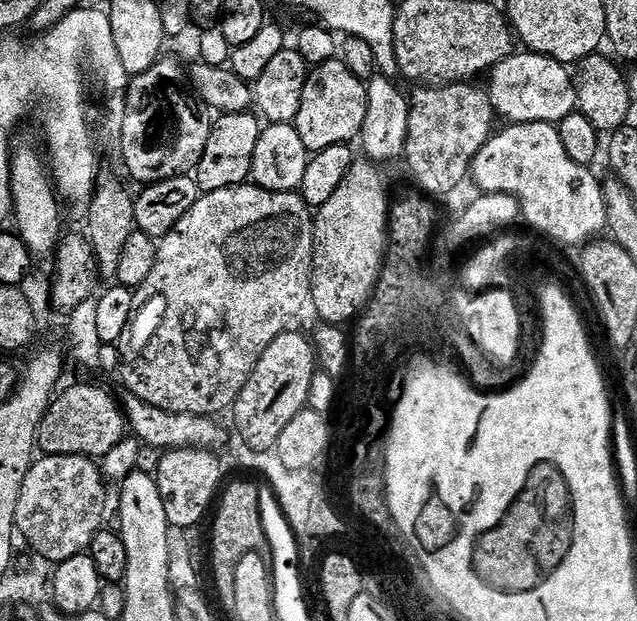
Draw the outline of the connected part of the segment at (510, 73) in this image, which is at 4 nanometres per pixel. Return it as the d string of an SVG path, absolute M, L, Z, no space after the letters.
M516 51L512 56L507 57L502 63L494 66L490 70L492 82L486 85L486 92L492 98L492 107L501 118L505 117L505 122L525 125L535 121L547 121L549 123L559 123L577 112L576 87L573 74L569 66L563 65L561 61L555 61L549 57L544 57L540 53L531 51Z

